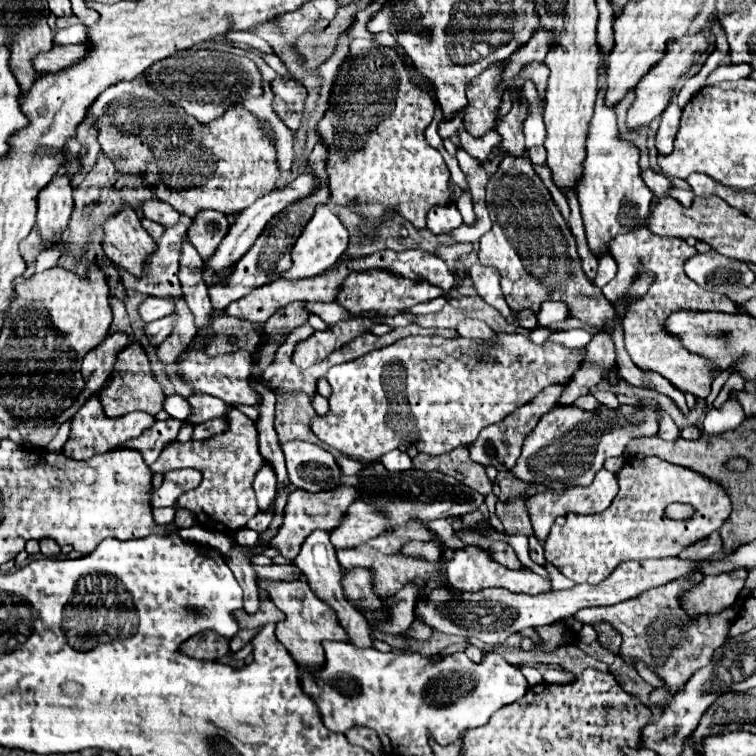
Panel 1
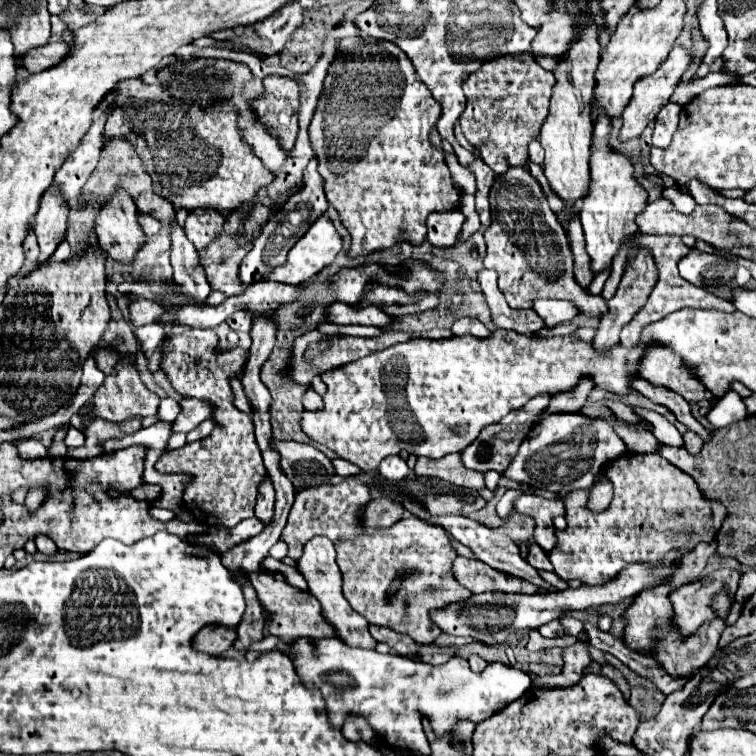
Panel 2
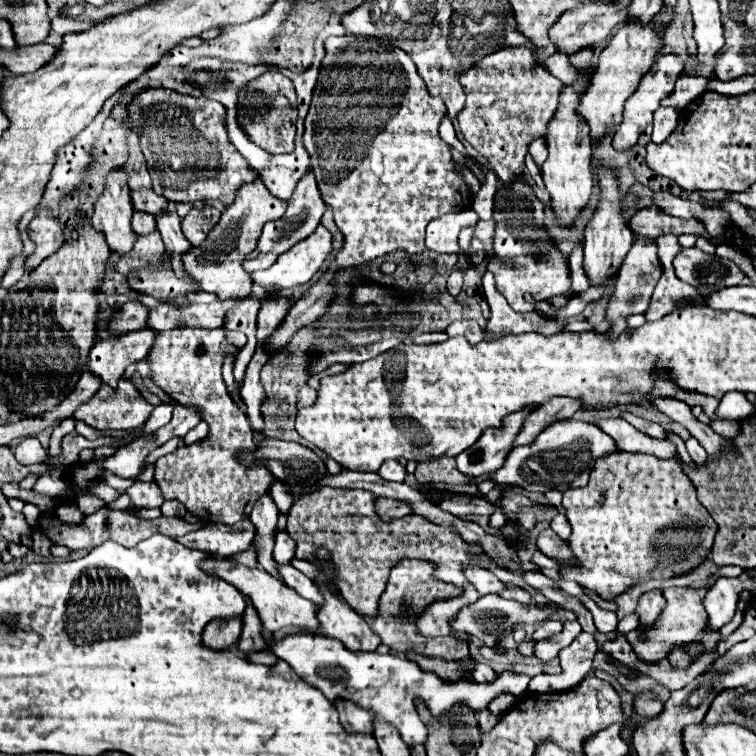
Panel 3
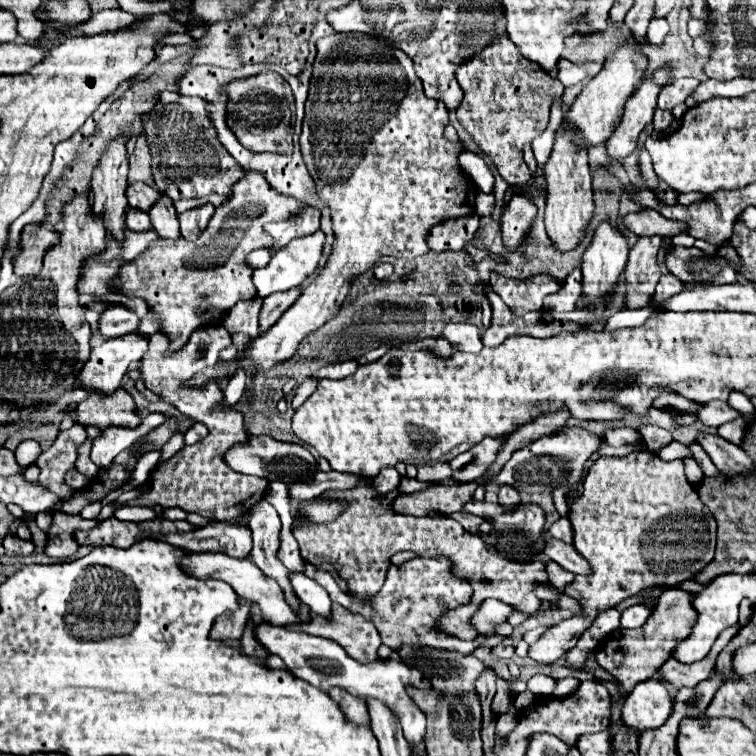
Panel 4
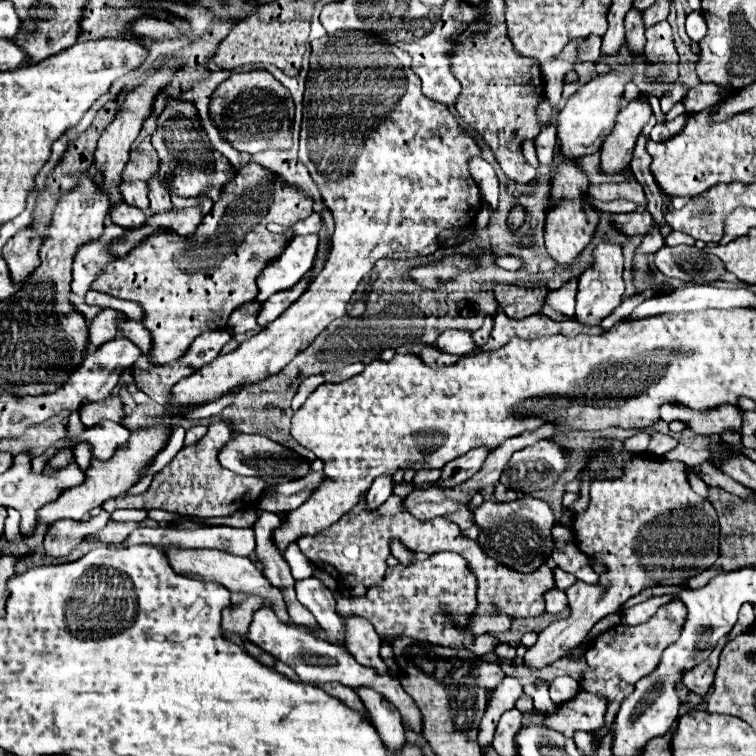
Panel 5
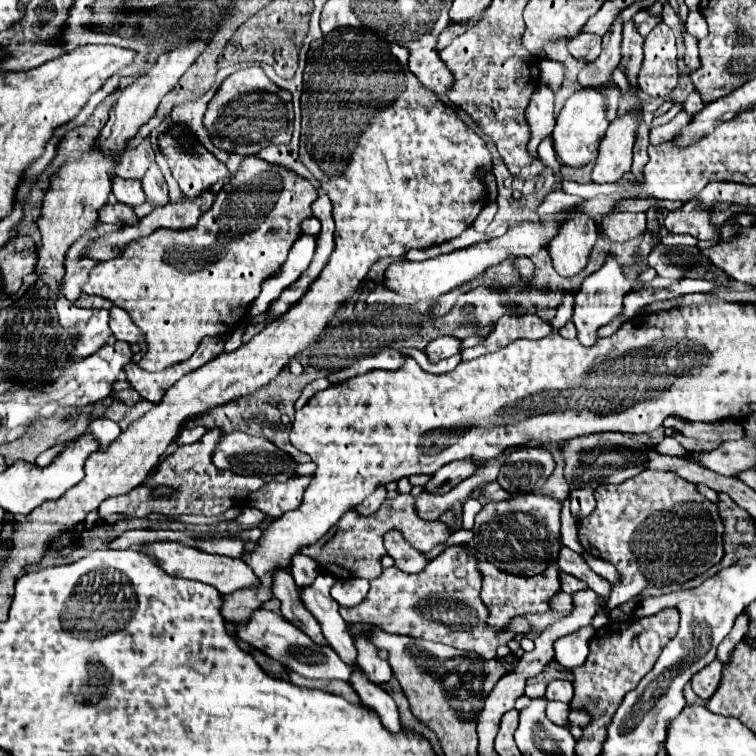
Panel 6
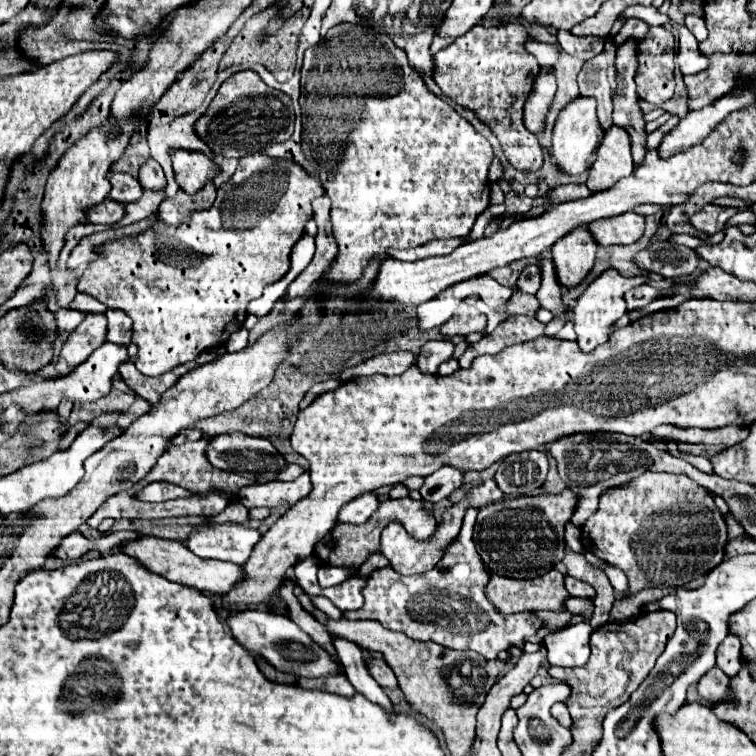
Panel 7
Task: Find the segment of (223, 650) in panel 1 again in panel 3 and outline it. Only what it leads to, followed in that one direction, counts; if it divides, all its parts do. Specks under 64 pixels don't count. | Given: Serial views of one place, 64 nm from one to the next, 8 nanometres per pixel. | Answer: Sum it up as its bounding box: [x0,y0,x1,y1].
[202,618,242,650]

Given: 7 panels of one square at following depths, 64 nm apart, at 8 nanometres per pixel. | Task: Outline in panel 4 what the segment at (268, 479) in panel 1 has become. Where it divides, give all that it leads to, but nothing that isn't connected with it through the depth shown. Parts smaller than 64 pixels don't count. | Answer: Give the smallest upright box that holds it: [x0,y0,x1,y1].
[248,500,298,608]

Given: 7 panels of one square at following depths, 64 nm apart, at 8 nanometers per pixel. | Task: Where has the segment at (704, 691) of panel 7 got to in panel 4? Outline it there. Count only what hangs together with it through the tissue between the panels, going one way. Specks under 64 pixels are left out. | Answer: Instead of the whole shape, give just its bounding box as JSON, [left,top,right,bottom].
[658,622,740,688]

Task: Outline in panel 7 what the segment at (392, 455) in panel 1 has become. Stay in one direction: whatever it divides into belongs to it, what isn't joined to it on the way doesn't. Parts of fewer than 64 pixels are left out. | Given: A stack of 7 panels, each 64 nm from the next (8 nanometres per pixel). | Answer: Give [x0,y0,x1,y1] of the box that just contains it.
[338,494,378,524]

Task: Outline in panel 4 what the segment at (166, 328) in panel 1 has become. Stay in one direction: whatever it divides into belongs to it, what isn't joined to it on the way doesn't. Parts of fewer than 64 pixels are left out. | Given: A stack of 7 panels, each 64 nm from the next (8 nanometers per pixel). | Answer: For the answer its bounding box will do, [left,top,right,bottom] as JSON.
[76,332,148,394]

